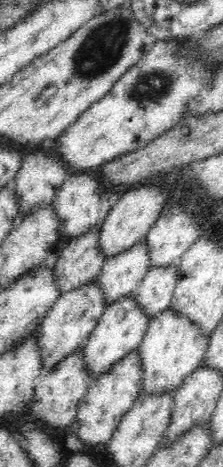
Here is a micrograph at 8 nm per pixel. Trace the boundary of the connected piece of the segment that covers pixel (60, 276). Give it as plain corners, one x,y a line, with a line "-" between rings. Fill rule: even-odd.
101,226
88,233
70,238
55,264
54,276
60,293
68,293
97,280
106,256
100,251
98,240

